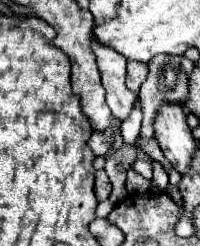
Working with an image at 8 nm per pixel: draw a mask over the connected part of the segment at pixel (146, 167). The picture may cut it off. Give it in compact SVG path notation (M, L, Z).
M142 149L136 151L136 161L132 163L132 169L142 175L144 179L150 179L152 177L152 157L146 155Z

